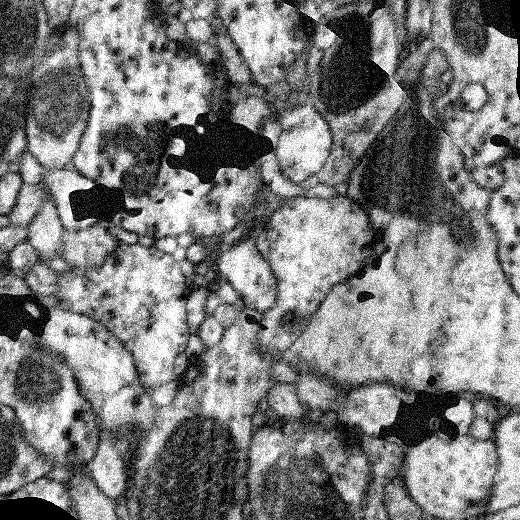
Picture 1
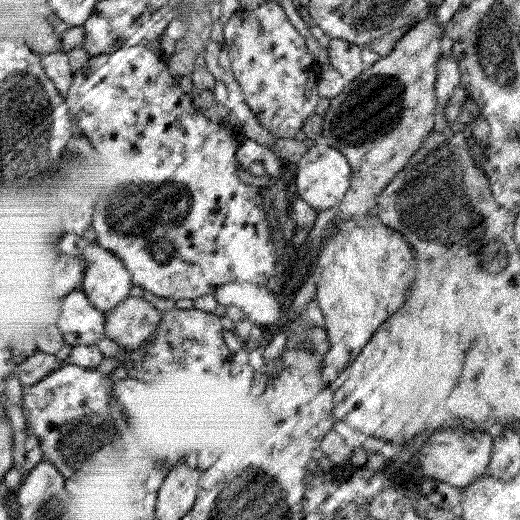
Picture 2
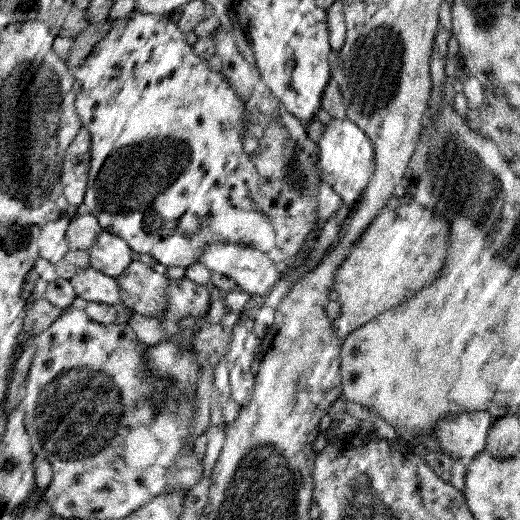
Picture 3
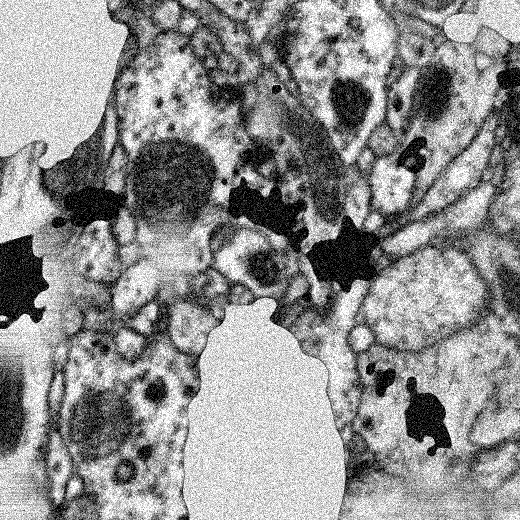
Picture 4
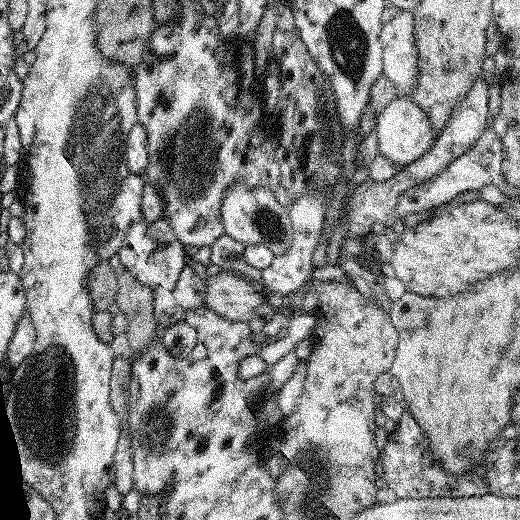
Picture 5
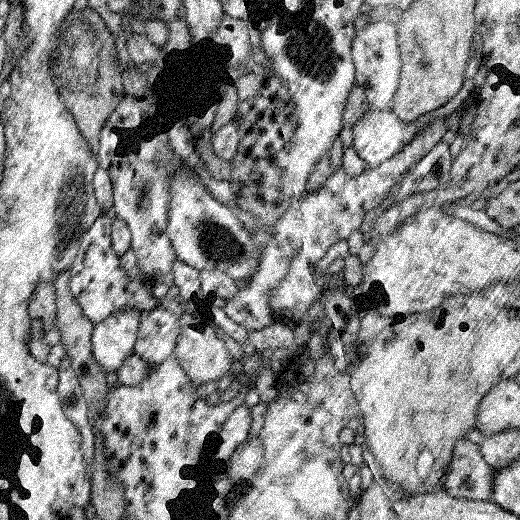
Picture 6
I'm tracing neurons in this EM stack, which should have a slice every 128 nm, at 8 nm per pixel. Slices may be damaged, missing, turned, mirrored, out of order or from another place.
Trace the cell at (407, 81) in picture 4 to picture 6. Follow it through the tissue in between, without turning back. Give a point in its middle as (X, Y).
(377, 57)

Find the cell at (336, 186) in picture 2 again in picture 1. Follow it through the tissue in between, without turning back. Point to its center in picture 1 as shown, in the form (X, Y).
(305, 140)

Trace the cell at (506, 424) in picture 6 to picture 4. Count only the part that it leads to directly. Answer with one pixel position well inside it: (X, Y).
(492, 468)

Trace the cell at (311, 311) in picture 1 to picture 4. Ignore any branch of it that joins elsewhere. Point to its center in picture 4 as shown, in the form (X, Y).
(425, 295)

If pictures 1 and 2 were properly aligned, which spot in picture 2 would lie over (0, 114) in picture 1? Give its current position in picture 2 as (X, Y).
(18, 182)

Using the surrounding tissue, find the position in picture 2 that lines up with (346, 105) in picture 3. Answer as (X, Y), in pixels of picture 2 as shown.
(337, 133)

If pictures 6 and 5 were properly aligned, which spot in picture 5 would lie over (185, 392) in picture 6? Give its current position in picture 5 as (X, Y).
(228, 346)

